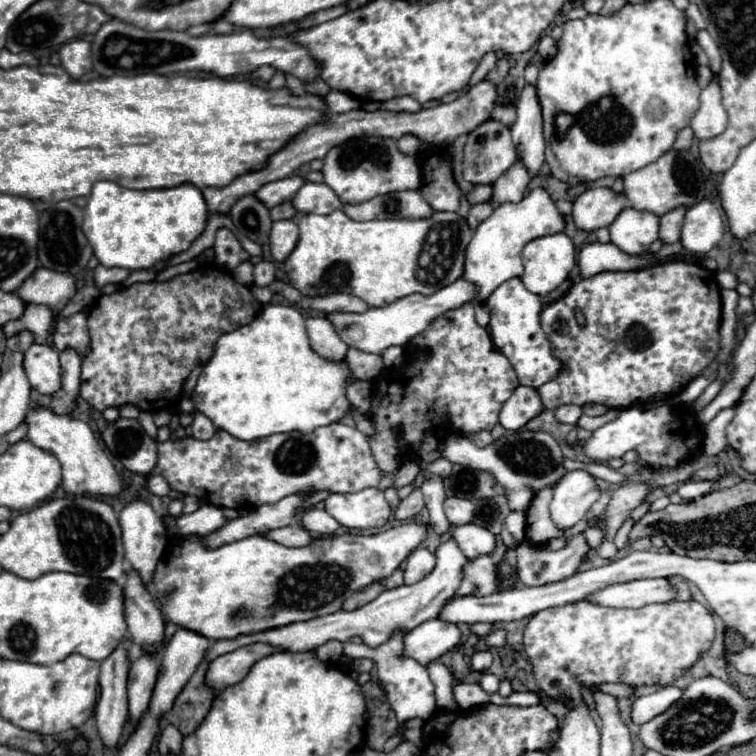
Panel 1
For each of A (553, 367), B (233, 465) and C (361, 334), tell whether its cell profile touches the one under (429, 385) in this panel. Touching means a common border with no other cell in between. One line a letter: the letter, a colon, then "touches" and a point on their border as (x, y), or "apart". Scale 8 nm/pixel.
A: touches (504, 355)
B: touches (374, 457)
C: touches (439, 317)

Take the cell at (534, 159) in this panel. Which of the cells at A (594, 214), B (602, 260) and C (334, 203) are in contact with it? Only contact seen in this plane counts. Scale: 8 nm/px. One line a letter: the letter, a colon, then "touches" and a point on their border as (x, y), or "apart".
A: apart
B: apart
C: apart

